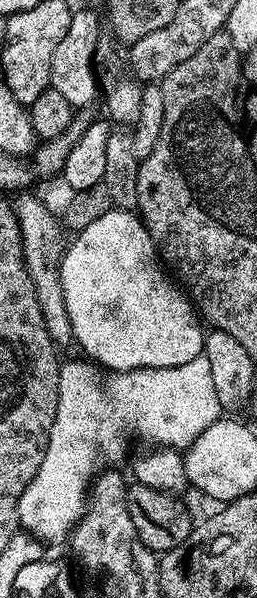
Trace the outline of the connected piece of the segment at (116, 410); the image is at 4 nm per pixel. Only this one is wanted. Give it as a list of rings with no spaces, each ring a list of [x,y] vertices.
[[[204,354],[191,362],[174,368],[140,368],[130,372],[109,372],[106,380],[97,381],[94,367],[87,362],[68,360],[61,365],[59,374],[59,406],[43,466],[31,478],[27,490],[19,498],[17,518],[20,527],[36,540],[64,541],[73,531],[73,525],[81,518],[87,507],[87,493],[97,468],[97,456],[101,460],[117,460],[125,452],[124,432],[130,428],[150,440],[150,445],[184,450],[199,438],[222,415],[223,409],[215,394],[215,382],[211,382],[211,366]]]

